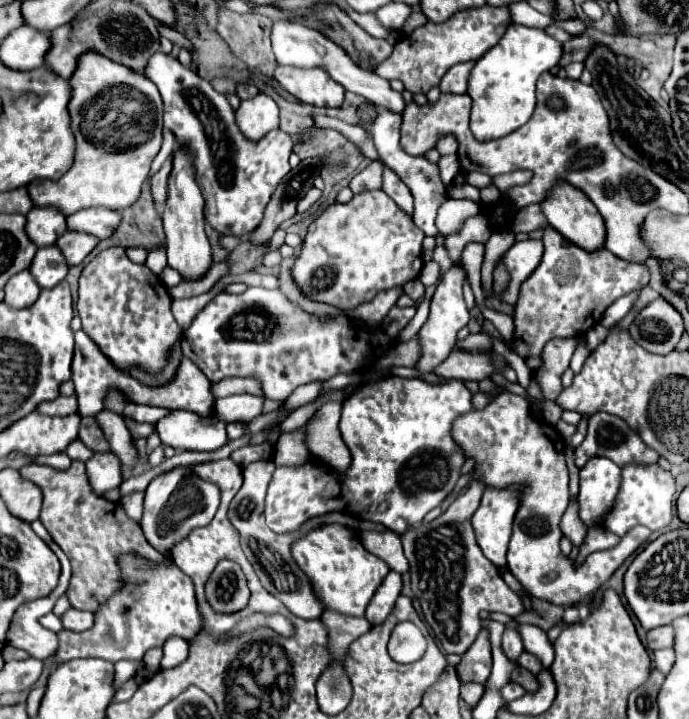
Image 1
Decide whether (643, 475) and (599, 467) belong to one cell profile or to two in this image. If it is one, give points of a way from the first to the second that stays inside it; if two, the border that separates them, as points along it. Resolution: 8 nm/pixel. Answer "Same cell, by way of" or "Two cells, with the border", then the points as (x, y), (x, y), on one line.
Two cells, with the border (603, 525), (604, 518), (613, 509), (616, 497), (618, 495), (618, 492), (620, 491), (620, 486), (622, 483), (621, 469)

